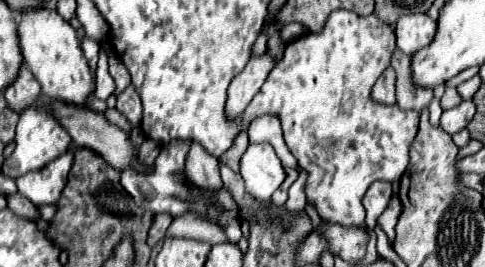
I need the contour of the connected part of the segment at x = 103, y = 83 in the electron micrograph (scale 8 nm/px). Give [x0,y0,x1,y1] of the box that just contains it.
[95,46,115,100]

